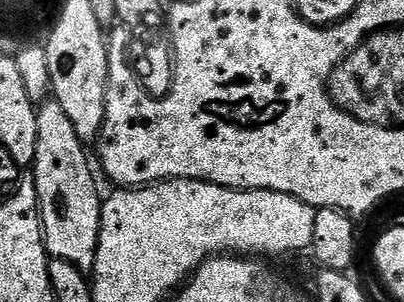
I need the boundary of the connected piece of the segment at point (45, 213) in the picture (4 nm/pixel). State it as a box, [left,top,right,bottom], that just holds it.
[33,100,103,270]

